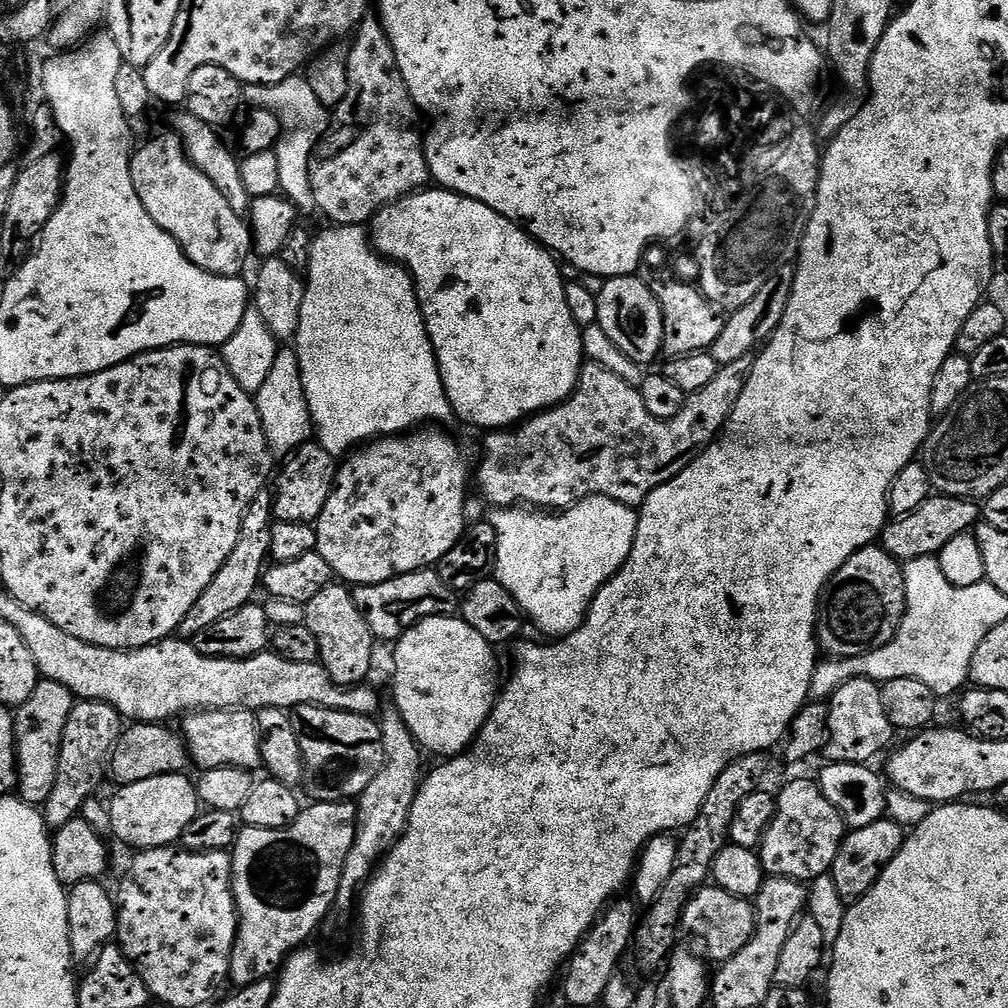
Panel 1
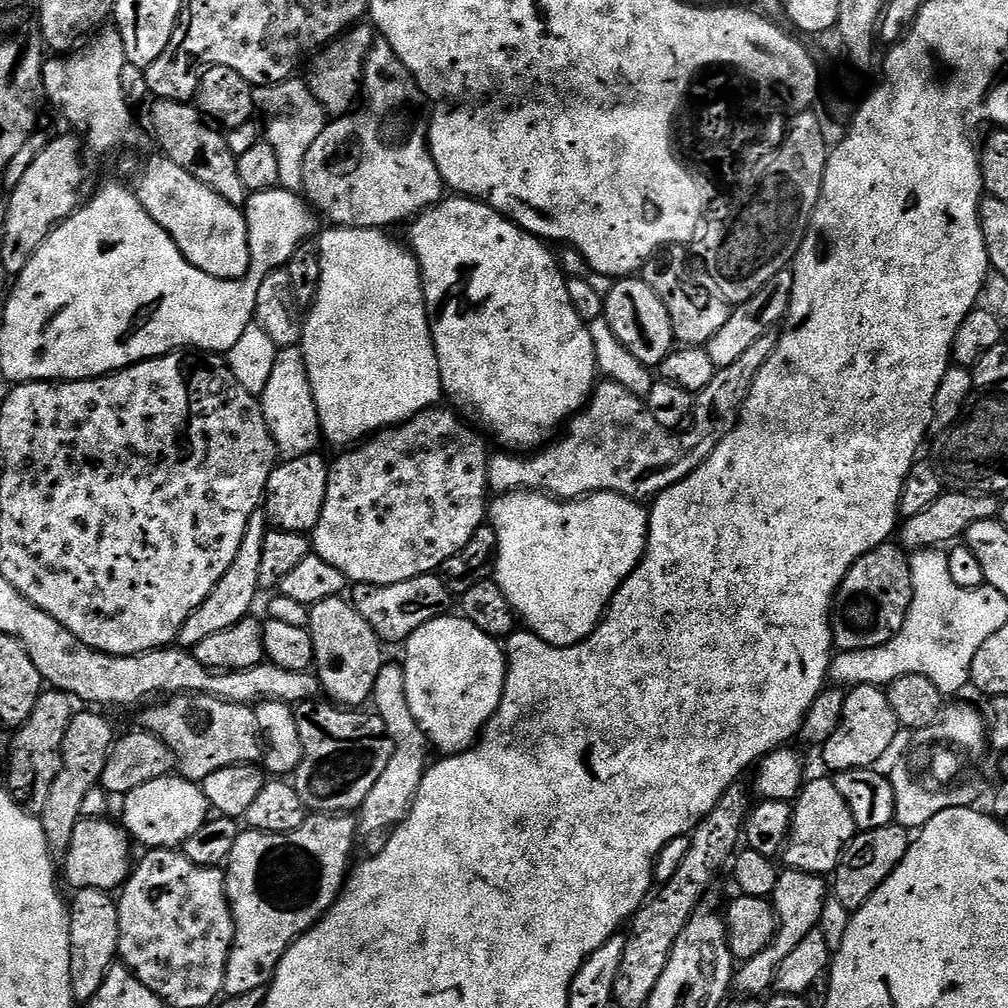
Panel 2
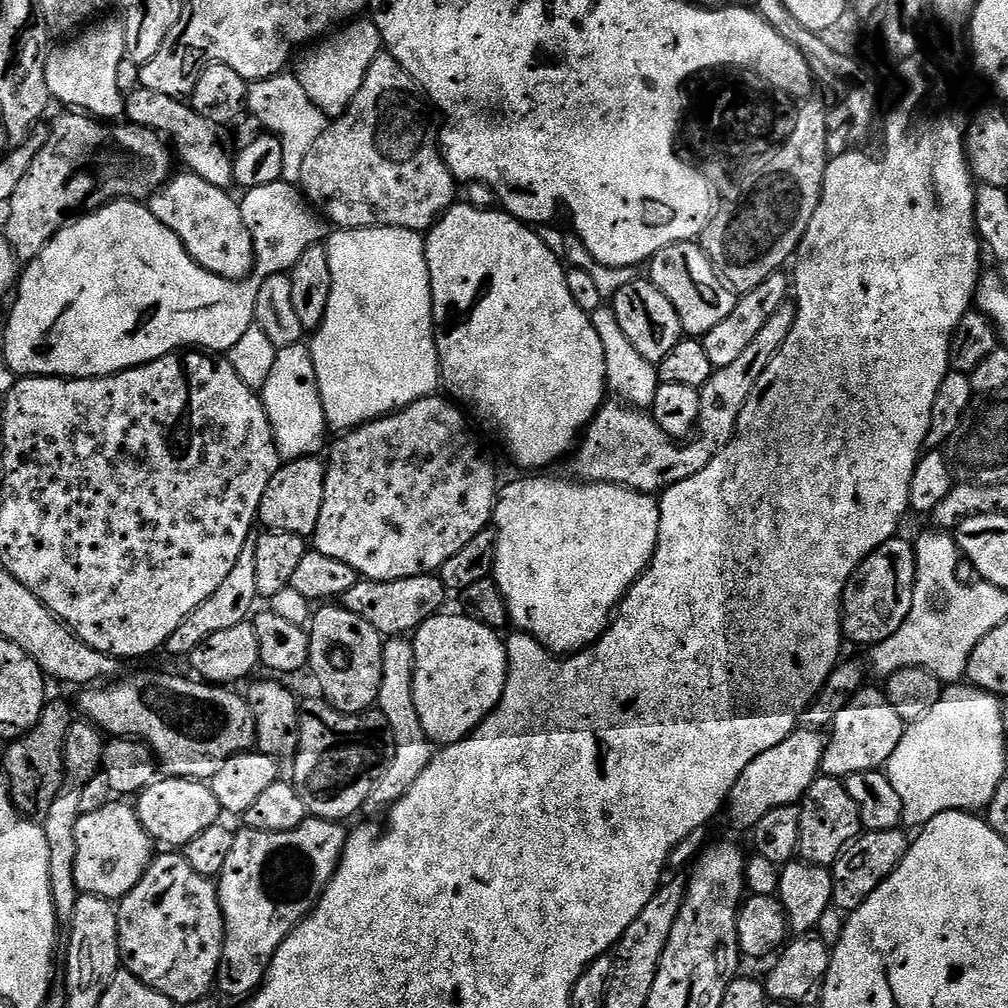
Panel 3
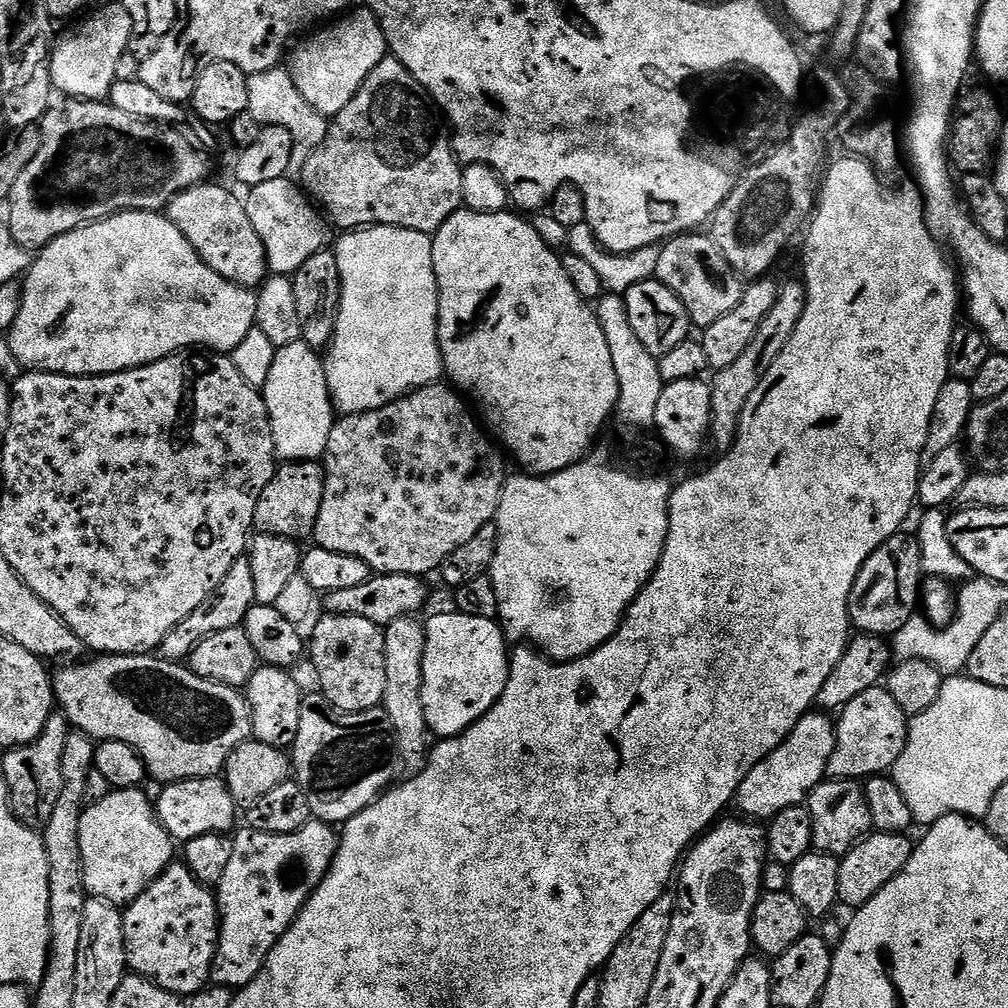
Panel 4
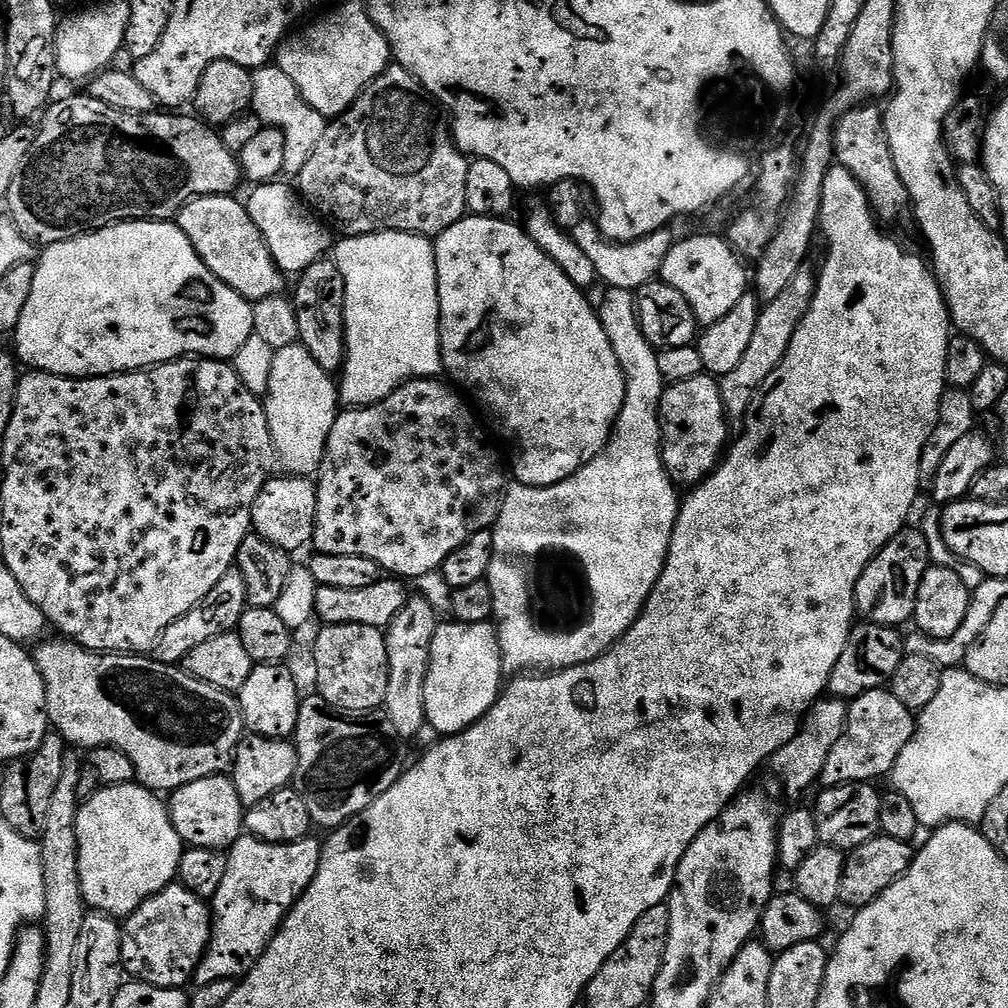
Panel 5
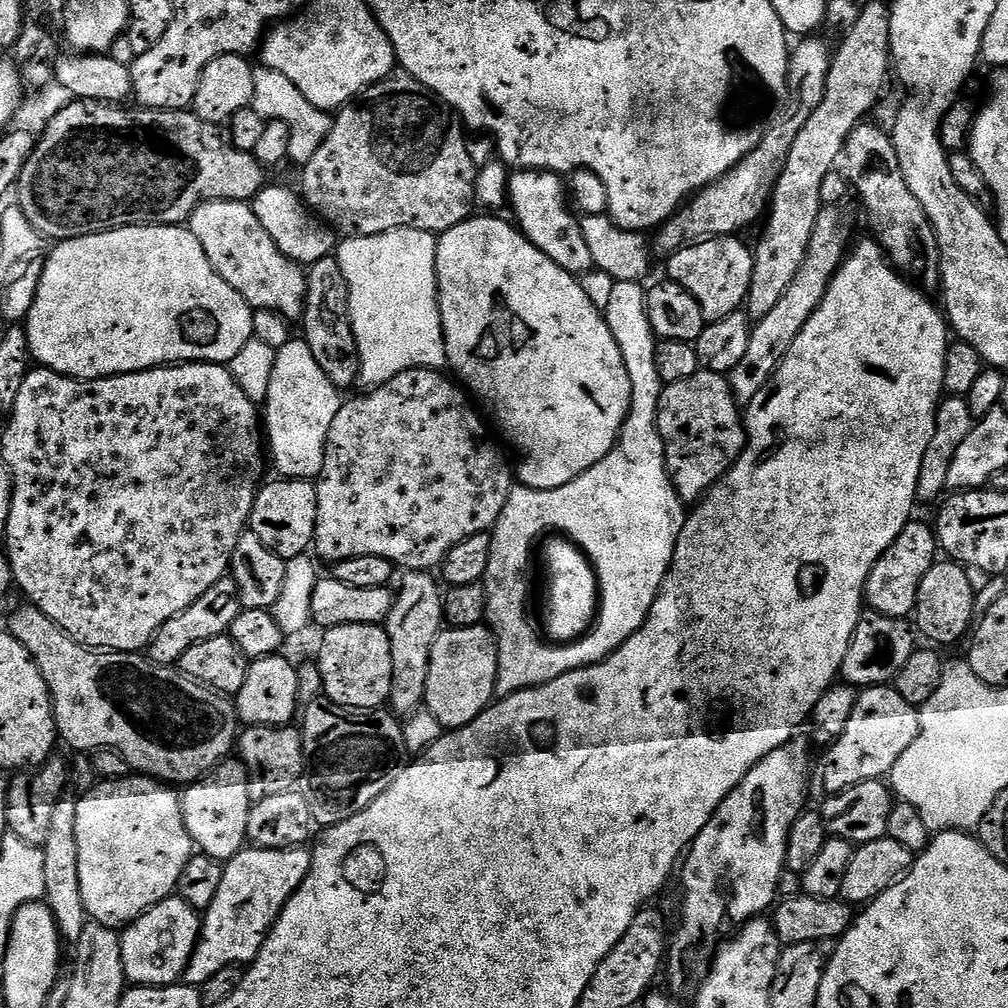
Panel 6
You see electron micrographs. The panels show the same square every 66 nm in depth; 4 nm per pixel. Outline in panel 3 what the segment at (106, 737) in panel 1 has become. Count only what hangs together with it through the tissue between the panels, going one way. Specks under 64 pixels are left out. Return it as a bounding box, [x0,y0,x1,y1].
[42,718,105,926]

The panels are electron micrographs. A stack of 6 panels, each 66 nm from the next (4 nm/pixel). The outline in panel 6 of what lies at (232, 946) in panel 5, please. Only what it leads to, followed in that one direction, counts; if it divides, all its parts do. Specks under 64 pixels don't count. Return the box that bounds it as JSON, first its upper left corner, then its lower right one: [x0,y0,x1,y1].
[183,846,312,986]

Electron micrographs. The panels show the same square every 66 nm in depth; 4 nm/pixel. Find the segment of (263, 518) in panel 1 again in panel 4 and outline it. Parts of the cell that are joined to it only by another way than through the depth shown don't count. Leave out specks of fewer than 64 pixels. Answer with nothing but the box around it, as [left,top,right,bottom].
[158,558,255,662]

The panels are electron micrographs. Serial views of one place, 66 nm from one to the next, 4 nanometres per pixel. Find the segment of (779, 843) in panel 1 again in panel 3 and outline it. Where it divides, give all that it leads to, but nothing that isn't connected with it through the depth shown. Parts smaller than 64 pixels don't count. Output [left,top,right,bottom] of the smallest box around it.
[799,774,862,866]

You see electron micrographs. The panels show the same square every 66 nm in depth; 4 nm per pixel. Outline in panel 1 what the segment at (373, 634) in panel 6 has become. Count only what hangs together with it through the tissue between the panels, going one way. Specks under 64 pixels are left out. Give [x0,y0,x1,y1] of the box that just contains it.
[303,582,374,686]

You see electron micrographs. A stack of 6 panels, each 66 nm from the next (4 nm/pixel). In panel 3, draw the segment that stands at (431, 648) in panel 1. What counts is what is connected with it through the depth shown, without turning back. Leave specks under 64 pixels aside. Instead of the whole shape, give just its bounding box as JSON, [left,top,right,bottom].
[411,614,508,746]

